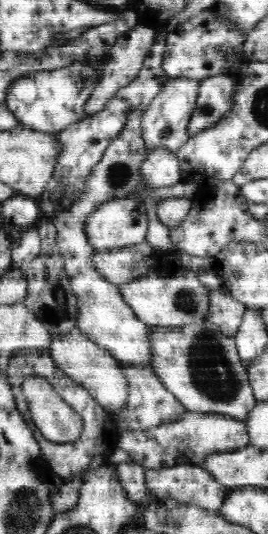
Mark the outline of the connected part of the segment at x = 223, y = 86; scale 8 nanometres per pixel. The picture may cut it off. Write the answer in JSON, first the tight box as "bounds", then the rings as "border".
{"bounds":[187,73,234,136],"border":[[[224,73],[200,81],[194,114],[187,126],[189,136],[196,136],[222,120],[232,109],[234,82]]]}

